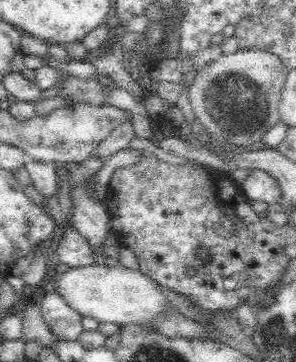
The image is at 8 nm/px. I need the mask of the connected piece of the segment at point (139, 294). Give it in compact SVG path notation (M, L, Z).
M96 263L87 267L69 268L59 276L54 291L83 317L93 317L99 323L123 326L155 320L157 315L173 307L157 284L140 270Z

